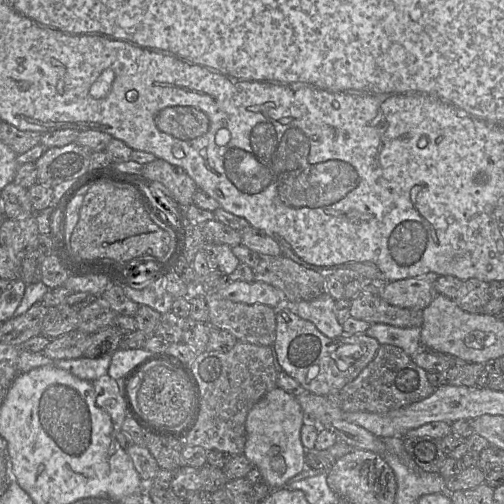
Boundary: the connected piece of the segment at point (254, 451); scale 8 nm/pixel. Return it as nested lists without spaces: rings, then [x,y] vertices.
[[[276,387],[261,398],[246,419],[246,444],[243,455],[257,467],[272,490],[283,488],[304,469],[306,449],[301,442],[305,415],[294,395]]]

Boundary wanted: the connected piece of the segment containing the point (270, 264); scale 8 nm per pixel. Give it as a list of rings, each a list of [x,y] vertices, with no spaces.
[[[283,255],[260,256],[253,273],[256,281],[276,288],[286,304],[311,301],[326,293],[324,275]]]

